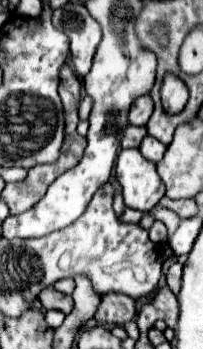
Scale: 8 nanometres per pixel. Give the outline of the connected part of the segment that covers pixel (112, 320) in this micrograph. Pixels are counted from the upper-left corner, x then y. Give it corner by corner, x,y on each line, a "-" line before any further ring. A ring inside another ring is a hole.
104,294
102,302
98,306
96,312
96,322
98,324
120,324
124,326
126,322
130,322
136,316
136,302
132,298
126,298
124,294

